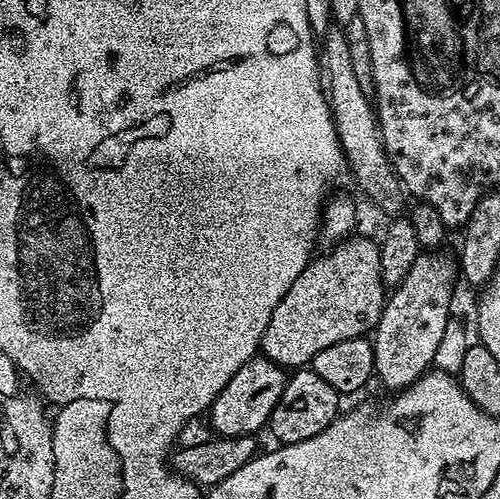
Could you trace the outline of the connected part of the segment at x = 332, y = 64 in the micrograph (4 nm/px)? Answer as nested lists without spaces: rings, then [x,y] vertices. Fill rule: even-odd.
[[[333,26],[321,42],[321,56],[325,71],[325,88],[330,102],[331,117],[337,130],[338,141],[341,142],[344,161],[352,172],[360,190],[379,208],[396,215],[403,206],[405,190],[398,176],[392,170],[391,163],[384,150],[383,137],[378,127],[378,119],[374,105],[358,85],[350,62],[350,51],[346,33]]]

